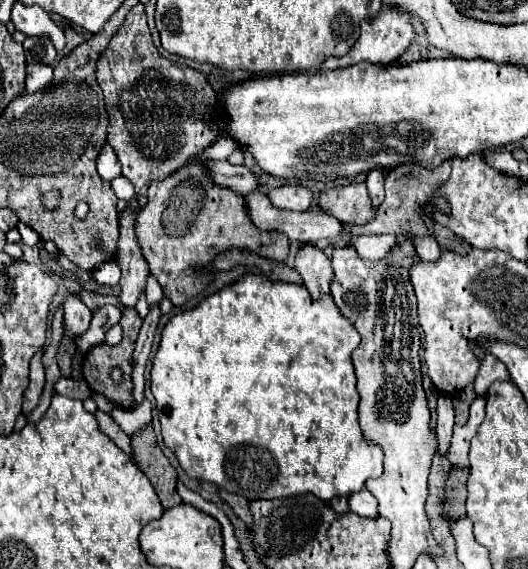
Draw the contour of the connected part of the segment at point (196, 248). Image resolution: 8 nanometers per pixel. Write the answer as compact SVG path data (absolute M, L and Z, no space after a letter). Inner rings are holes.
M199 163L185 165L171 173L167 179L151 183L147 197L149 201L145 209L141 209L135 219L137 243L149 263L151 275L159 281L165 297L175 307L187 303L209 283L213 283L215 275L213 271L209 271L209 265L219 253L227 249L257 251L257 255L263 255L273 261L287 259L287 237L277 231L259 231L251 223L241 195L231 189L213 187L211 179L203 171L203 167L199 167ZM191 185L207 187L201 189L201 201L193 195L193 191L189 191Z

